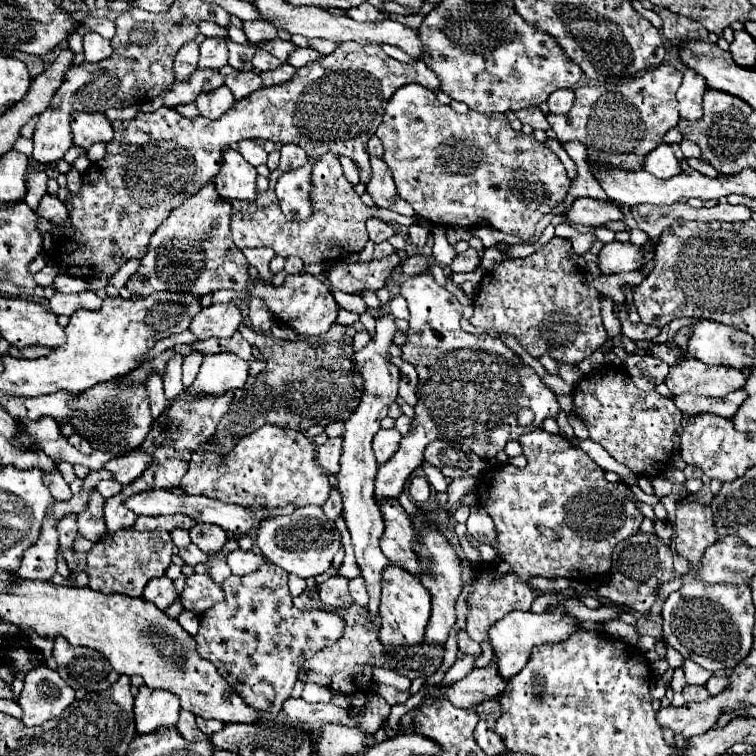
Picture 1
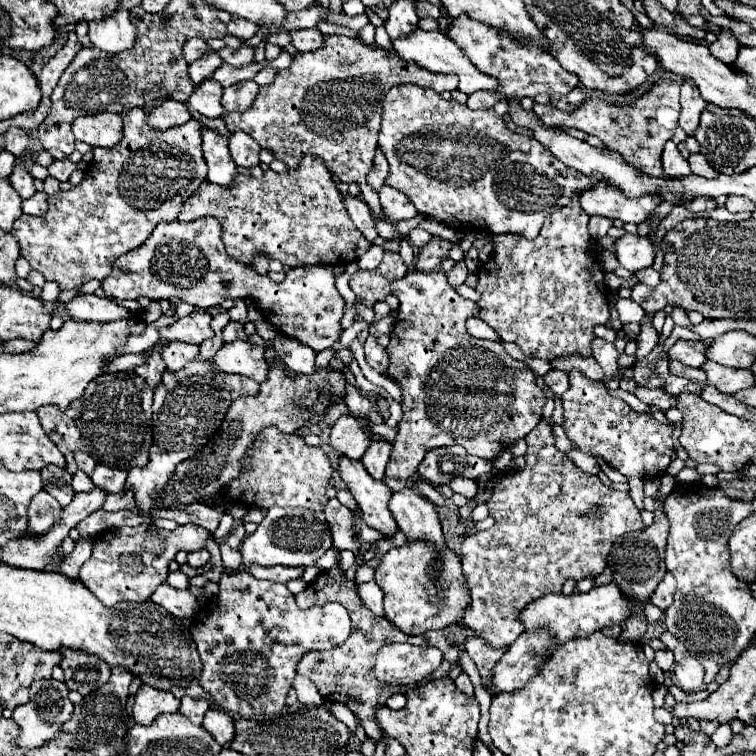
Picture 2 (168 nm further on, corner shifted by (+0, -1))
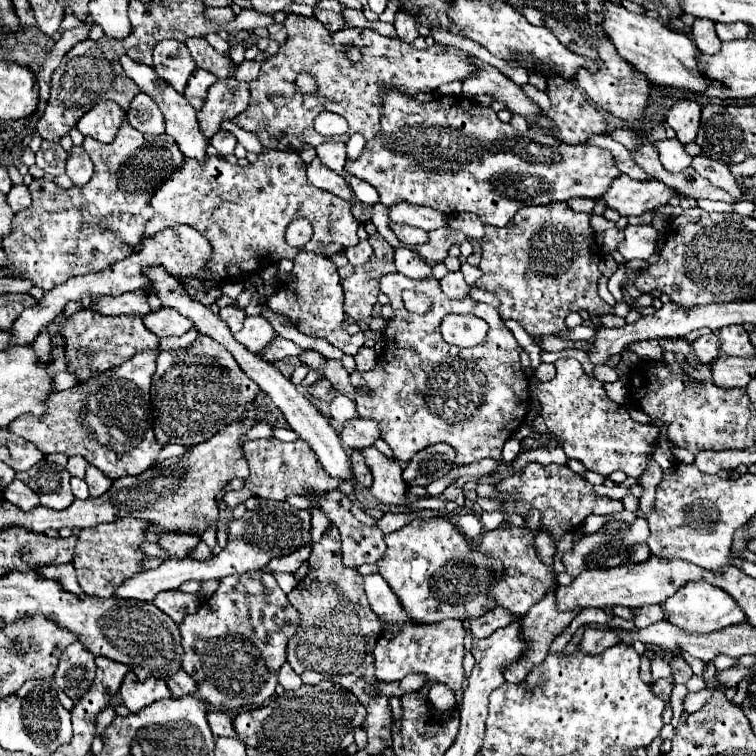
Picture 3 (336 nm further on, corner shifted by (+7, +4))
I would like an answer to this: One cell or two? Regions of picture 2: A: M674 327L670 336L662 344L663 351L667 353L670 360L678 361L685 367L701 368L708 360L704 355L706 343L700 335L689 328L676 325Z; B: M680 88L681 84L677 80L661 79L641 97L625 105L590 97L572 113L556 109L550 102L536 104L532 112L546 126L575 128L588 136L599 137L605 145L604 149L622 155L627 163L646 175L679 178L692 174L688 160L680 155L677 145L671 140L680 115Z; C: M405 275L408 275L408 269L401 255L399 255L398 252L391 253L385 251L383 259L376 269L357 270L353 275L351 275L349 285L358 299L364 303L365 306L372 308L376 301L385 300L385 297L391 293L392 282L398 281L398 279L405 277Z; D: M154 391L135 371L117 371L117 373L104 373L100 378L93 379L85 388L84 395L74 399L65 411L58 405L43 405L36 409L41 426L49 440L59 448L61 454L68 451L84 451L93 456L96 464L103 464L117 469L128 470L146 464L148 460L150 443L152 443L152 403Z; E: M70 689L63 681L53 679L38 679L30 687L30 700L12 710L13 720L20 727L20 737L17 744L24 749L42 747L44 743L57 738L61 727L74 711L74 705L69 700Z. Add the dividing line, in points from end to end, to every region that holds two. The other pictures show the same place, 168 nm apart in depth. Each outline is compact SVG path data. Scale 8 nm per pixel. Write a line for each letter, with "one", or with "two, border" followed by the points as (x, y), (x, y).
A: two, border (703, 341), (697, 342), (679, 338), (665, 352)
B: two, border (670, 140), (665, 143), (660, 155), (661, 169), (667, 176)
C: one
D: one
E: one

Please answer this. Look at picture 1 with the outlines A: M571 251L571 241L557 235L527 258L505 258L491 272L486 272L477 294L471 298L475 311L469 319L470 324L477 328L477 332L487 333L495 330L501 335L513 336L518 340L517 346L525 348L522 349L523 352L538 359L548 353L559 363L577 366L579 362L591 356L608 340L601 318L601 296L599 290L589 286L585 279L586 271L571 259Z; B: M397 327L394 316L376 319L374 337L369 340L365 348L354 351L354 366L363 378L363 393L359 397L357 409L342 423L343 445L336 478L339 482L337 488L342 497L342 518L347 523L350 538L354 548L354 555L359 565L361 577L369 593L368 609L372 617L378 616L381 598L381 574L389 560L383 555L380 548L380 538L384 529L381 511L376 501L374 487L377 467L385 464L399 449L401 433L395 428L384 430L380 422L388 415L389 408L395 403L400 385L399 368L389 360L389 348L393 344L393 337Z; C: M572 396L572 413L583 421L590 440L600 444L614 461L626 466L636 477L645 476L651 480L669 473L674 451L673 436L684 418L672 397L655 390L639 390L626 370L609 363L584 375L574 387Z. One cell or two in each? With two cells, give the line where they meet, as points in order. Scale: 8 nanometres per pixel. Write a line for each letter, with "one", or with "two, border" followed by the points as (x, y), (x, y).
A: one
B: two, border (380, 427), (374, 434), (371, 443), (377, 465)
C: one

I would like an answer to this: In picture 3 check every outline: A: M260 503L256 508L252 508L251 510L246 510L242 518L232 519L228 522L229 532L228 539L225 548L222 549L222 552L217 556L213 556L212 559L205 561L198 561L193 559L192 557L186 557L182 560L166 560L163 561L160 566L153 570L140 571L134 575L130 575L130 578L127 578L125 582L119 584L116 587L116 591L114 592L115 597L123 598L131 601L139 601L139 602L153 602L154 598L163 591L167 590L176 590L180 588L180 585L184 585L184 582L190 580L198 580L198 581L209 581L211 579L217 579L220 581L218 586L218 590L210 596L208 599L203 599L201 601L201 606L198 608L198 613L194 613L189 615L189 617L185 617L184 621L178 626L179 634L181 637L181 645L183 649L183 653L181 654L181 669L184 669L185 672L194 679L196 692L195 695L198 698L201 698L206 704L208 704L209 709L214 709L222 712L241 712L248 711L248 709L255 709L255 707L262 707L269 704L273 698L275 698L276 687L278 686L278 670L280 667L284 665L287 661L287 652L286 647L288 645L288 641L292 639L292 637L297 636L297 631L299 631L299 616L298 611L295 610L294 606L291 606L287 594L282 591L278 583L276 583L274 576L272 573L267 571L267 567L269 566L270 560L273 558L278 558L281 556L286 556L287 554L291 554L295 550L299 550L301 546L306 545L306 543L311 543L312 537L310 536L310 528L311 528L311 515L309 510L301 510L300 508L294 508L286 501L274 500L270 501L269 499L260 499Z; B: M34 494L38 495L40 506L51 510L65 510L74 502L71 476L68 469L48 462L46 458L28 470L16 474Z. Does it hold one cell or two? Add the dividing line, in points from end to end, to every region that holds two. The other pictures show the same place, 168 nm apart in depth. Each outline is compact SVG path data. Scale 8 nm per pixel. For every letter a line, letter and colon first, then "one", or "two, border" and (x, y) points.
A: two, border (265, 570), (258, 569), (241, 574), (230, 574), (218, 580)
B: one

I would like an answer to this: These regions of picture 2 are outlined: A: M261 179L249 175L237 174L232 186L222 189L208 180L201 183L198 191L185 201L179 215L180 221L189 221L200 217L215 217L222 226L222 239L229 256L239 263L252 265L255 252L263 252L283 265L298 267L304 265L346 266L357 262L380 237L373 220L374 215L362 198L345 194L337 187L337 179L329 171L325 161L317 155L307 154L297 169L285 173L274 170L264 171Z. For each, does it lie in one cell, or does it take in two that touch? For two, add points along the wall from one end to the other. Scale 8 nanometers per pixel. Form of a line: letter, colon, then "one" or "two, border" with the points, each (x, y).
A: two, border (344, 195), (344, 205), (348, 212), (348, 217), (354, 226), (372, 242)

